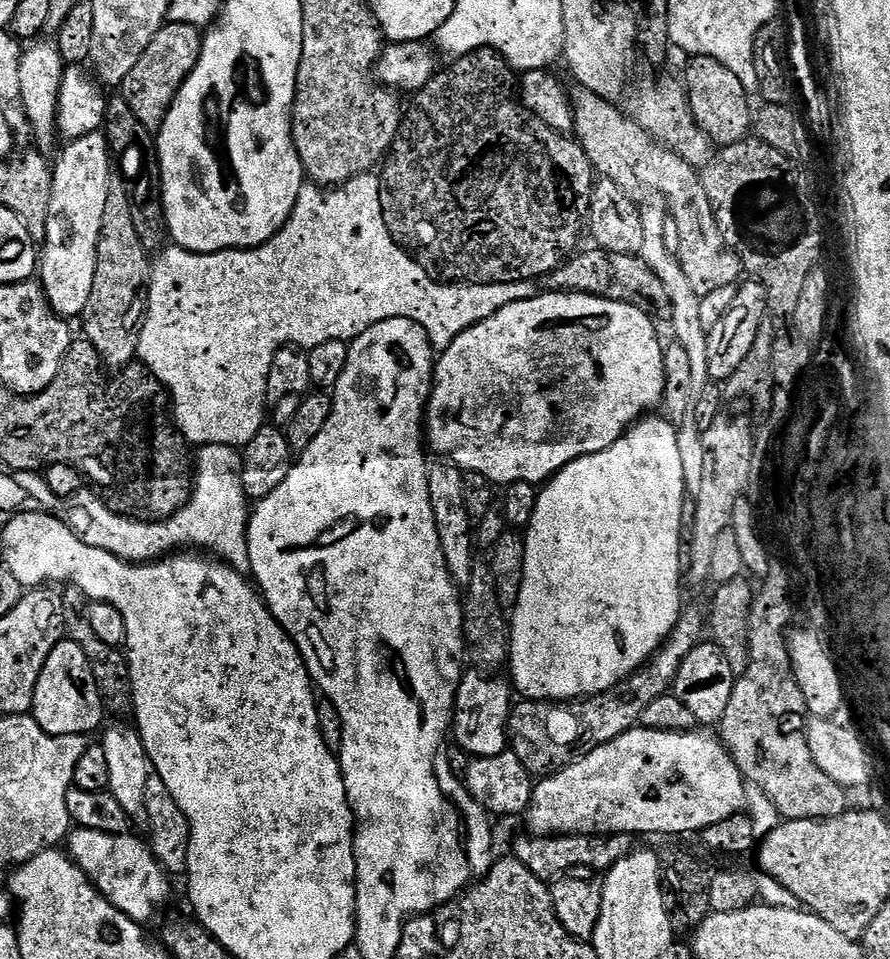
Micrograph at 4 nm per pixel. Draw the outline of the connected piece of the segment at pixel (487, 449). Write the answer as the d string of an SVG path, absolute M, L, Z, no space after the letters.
M544 290L530 297L529 300L510 302L510 306L504 306L502 310L498 310L498 314L478 322L456 338L449 348L443 349L436 361L434 387L428 411L428 440L431 451L441 452L444 456L452 456L451 463L455 467L464 469L468 474L481 472L485 476L481 476L485 481L496 486L523 483L540 486L551 480L570 462L581 460L583 456L598 454L614 446L614 442L621 440L633 424L645 414L651 413L648 411L658 407L665 399L665 389L668 386L665 368L666 348L660 345L656 324L647 314L649 315L639 304L607 300L601 296L591 296L581 292Z

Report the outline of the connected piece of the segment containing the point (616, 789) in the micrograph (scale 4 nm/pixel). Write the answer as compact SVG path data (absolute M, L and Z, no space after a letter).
M637 726L626 734L614 738L614 742L606 742L598 746L598 750L587 753L580 760L573 760L571 764L565 764L559 770L553 771L552 776L548 776L543 781L537 783L532 795L532 807L526 813L526 819L533 833L537 836L550 836L553 834L579 834L581 836L611 836L613 834L637 834L636 832L657 832L660 838L672 838L668 836L680 836L683 832L703 833L705 828L714 826L726 818L743 813L746 808L744 788L746 785L745 773L741 772L736 764L736 759L732 753L719 739L716 740L704 730L693 730L690 732L669 732L659 728L649 728L647 726Z

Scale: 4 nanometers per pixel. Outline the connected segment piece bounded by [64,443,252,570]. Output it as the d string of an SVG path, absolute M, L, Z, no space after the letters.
M220 443L214 444L205 444L203 445L196 454L196 475L194 478L193 483L193 492L192 497L189 500L188 504L178 512L178 514L172 516L168 520L161 520L161 521L149 521L149 520L137 520L136 517L131 517L117 509L112 510L98 495L89 492L89 490L83 490L73 497L71 497L68 501L68 508L66 510L66 514L64 513L65 521L67 522L70 529L75 533L80 540L86 542L88 546L92 549L102 549L106 550L107 552L113 553L118 557L122 557L123 560L128 561L128 563L153 563L159 559L163 559L172 553L175 553L179 550L184 550L184 548L188 545L196 546L198 550L204 550L200 548L206 548L208 550L212 550L214 554L217 554L225 563L229 563L234 568L239 568L241 570L247 569L251 565L251 559L249 556L249 544L248 544L248 533L249 533L249 525L251 523L251 515L252 510L249 504L250 498L247 492L244 489L244 481L243 477L240 475L240 471L243 469L243 453L236 448L222 446Z

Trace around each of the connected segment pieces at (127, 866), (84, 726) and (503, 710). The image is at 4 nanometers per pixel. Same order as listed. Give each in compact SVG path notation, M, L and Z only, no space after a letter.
M77 827L67 837L66 848L72 859L116 908L122 910L131 920L148 922L156 908L162 907L171 898L172 884L168 881L169 873L153 856L151 847L132 835L111 836L109 832Z
M75 639L61 640L60 645L52 651L36 687L36 721L51 736L82 736L92 734L103 722L104 712L106 713L104 696L84 647Z
M475 670L476 672L468 672L465 671L463 673L460 688L456 691L456 711L454 713L454 740L461 744L462 747L465 748L466 751L469 752L469 757L479 758L481 756L497 756L498 754L502 754L503 752L509 751L510 744L508 744L508 736L510 740L510 725L512 723L512 713L514 711L514 703L512 704L512 696L514 697L514 688L511 683L507 679L499 680L499 675L489 674L484 670Z

